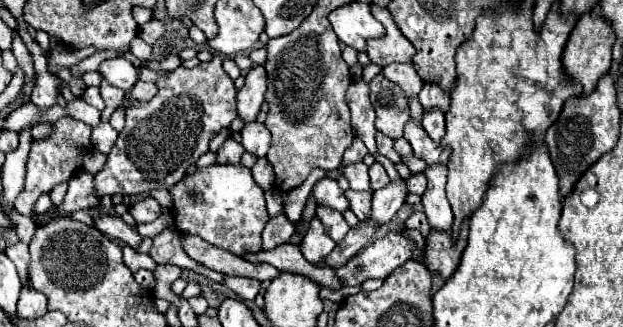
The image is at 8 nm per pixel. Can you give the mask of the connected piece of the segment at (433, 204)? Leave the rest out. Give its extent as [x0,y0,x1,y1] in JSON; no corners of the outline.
[423,165,453,233]

